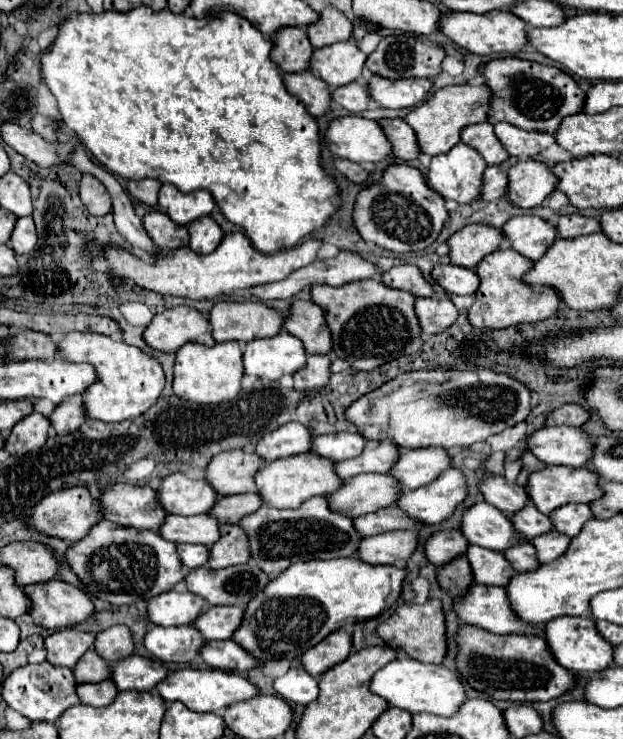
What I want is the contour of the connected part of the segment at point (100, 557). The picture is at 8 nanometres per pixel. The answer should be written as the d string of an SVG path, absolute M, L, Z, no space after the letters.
M109 520L97 522L83 540L71 544L65 552L65 562L83 586L89 586L91 596L117 606L149 600L161 592L173 590L173 586L183 580L181 560L173 542L163 540L157 532L123 528Z

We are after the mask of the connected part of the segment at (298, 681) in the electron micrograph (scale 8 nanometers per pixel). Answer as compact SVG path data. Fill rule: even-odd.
M291 668L285 676L281 676L273 682L273 688L283 700L287 700L291 704L303 704L303 706L313 702L319 694L317 678L309 676L301 668L299 670Z

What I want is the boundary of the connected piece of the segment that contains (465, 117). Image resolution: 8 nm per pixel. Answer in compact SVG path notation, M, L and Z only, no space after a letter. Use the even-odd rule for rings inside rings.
M445 86L439 88L427 102L413 108L403 120L417 130L417 142L421 142L421 154L437 156L451 150L459 142L459 132L463 126L485 122L489 110L489 88L485 86Z

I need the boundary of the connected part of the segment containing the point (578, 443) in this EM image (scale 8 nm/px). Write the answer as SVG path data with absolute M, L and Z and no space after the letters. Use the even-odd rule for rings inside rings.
M543 426L527 438L527 450L541 462L563 466L585 466L591 458L593 442L581 428Z

